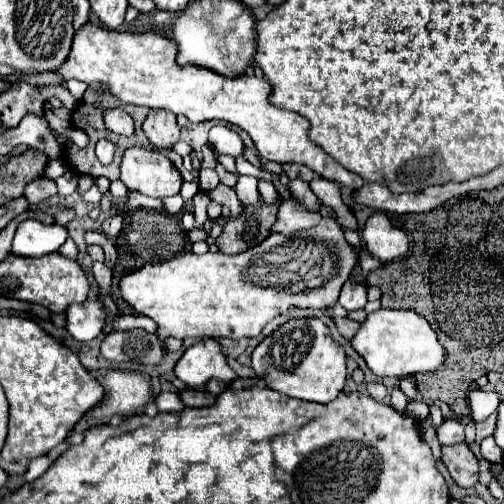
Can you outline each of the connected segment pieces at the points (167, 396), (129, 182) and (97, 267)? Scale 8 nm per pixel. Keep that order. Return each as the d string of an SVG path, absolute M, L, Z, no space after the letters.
M160 393L156 397L156 407L158 411L182 411L186 405L176 393Z
M132 147L124 151L120 171L120 179L128 189L136 189L156 199L178 195L184 183L180 171L172 165L172 161L162 153L150 149Z
M94 262L92 267L93 276L105 294L109 294L112 284L112 270L103 262Z

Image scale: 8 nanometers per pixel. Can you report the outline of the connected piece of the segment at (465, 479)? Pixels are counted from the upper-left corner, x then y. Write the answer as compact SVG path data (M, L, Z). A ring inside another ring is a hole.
M466 443L442 447L442 463L458 487L474 487L478 483L478 461Z

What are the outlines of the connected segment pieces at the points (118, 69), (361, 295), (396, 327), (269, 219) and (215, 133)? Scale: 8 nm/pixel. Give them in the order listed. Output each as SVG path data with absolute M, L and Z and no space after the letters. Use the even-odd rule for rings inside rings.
M86 23L76 35L74 35L74 43L72 43L72 51L66 59L66 63L58 69L58 73L64 79L80 79L88 85L102 85L102 89L110 91L112 95L116 95L122 103L128 105L142 105L142 107L150 107L150 109L168 109L176 115L186 115L192 123L202 123L202 121L226 121L232 125L238 125L240 129L244 129L250 139L254 141L258 153L262 159L266 161L276 161L276 163L300 163L310 167L312 171L316 171L320 177L328 179L328 181L336 181L344 187L350 189L360 189L364 185L364 179L348 169L344 169L338 161L334 161L328 153L322 151L322 147L314 145L312 139L308 137L310 131L310 123L298 115L292 113L288 109L280 109L276 105L270 103L270 93L272 93L272 85L266 79L258 79L258 77L248 77L248 75L240 75L240 77L222 77L206 67L198 67L198 65L184 65L180 67L176 63L176 45L162 37L162 35L154 35L154 33L118 33L118 31L110 31L104 27L96 27L92 23Z
M346 281L344 287L342 287L342 291L340 291L338 303L344 309L348 309L348 311L364 309L364 305L366 305L366 287L360 285L360 283L354 283L354 281ZM348 299L350 299L350 303L348 303Z
M378 309L370 313L360 323L360 329L350 343L362 355L368 369L378 377L402 379L406 375L428 373L444 361L444 347L438 343L438 337L428 321L422 315L404 309Z
M260 201L258 205L242 207L238 217L230 217L224 225L222 235L218 237L218 247L226 255L238 255L262 243L276 221L278 205Z
M216 125L210 129L210 143L218 155L226 153L226 155L238 157L238 155L242 155L242 149L244 149L244 143L238 137L238 133L234 133L232 129L228 129L224 125Z

